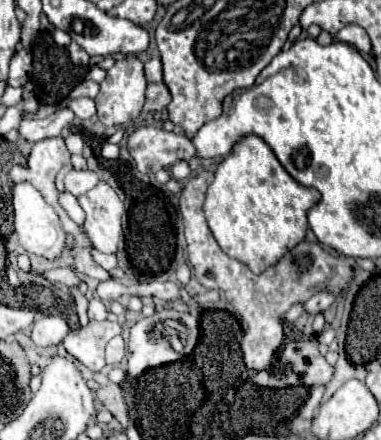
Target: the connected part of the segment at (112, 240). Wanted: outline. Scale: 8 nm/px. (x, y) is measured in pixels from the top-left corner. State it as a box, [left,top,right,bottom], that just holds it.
[78,180,126,252]

